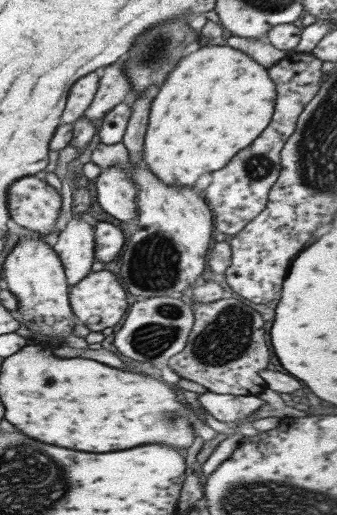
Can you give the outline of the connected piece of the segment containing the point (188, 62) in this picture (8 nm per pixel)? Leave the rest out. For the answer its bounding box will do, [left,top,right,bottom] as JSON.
[144,41,276,188]

